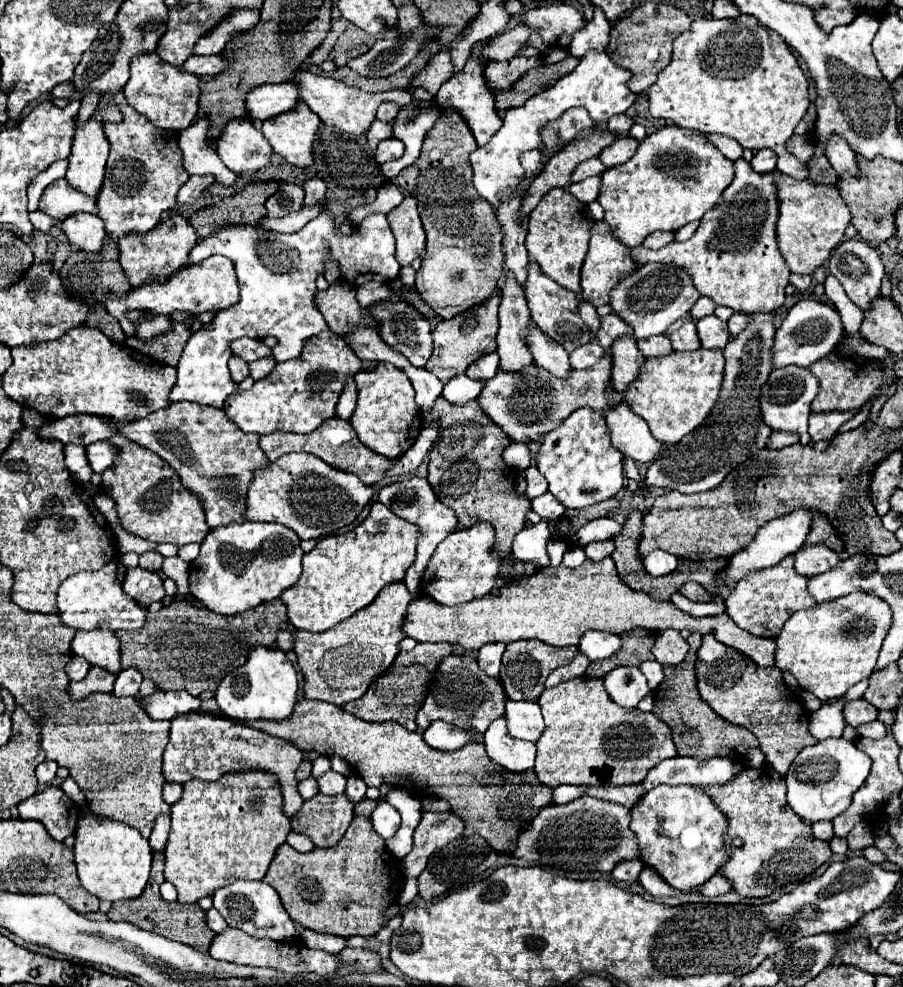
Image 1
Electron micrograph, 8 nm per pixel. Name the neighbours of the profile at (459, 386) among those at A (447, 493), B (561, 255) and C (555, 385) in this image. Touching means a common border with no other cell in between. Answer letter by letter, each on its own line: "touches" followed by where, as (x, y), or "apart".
A: touches (457, 404)
B: apart
C: touches (482, 390)

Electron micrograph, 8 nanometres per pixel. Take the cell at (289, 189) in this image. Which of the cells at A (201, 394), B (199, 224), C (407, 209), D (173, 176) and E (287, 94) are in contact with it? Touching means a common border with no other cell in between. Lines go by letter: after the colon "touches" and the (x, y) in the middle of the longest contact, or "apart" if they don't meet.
A: touches (304, 194)
B: touches (269, 198)
C: apart
D: apart
E: apart

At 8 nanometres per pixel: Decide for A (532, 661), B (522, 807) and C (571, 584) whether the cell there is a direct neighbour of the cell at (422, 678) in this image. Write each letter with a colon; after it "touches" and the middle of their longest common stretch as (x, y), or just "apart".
A: apart
B: touches (376, 722)
C: touches (438, 642)

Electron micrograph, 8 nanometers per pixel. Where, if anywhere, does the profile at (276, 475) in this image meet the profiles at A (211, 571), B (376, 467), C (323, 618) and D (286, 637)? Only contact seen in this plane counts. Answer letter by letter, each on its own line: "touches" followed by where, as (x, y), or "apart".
A: touches (277, 523)
B: touches (325, 462)
C: touches (325, 535)
D: apart

